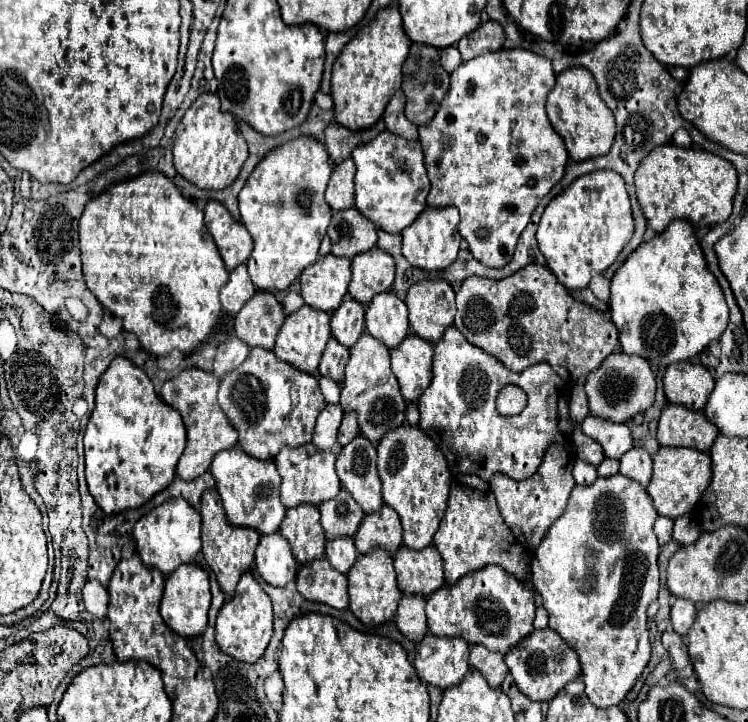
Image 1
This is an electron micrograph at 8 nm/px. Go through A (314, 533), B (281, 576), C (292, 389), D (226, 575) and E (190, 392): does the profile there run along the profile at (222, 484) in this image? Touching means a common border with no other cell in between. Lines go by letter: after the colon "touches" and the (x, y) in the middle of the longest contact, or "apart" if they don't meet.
A: touches (283, 520)
B: touches (270, 532)
C: touches (251, 454)
D: touches (227, 517)
E: touches (218, 452)

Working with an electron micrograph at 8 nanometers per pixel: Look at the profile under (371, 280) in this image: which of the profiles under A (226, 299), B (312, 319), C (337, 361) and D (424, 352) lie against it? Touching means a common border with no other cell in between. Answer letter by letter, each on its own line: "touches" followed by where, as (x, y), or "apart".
A: apart
B: apart
C: apart
D: apart

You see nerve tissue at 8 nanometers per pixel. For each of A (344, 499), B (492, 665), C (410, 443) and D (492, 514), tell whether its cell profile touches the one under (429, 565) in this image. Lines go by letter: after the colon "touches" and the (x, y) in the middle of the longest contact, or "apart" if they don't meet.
A: apart
B: apart
C: touches (416, 548)
D: touches (442, 561)

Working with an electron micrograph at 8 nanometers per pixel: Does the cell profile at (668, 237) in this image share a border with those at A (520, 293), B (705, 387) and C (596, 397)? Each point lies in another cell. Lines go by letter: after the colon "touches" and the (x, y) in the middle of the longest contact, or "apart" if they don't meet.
A: touches (617, 330)
B: touches (677, 361)
C: touches (639, 356)

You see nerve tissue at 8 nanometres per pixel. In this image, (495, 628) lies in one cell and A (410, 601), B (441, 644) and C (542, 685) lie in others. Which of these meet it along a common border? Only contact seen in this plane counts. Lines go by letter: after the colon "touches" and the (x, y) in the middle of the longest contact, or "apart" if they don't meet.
A: touches (426, 615)
B: touches (450, 636)
C: touches (519, 641)

